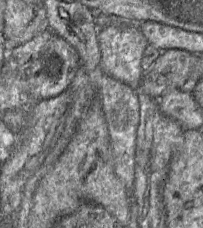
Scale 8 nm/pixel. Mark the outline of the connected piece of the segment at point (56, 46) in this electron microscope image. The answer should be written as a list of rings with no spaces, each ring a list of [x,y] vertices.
[[[53,33],[26,71],[30,95],[39,101],[67,91],[80,65],[75,48]]]

